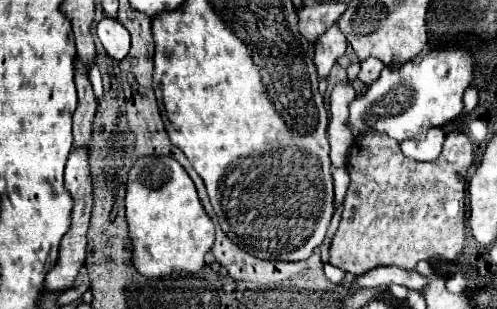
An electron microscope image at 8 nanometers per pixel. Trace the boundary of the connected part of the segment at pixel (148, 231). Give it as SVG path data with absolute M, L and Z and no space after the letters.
M140 157L128 175L126 189L126 221L132 239L132 265L148 279L166 277L170 273L200 273L206 265L206 253L214 245L214 223L204 211L194 181L188 173L170 157Z

